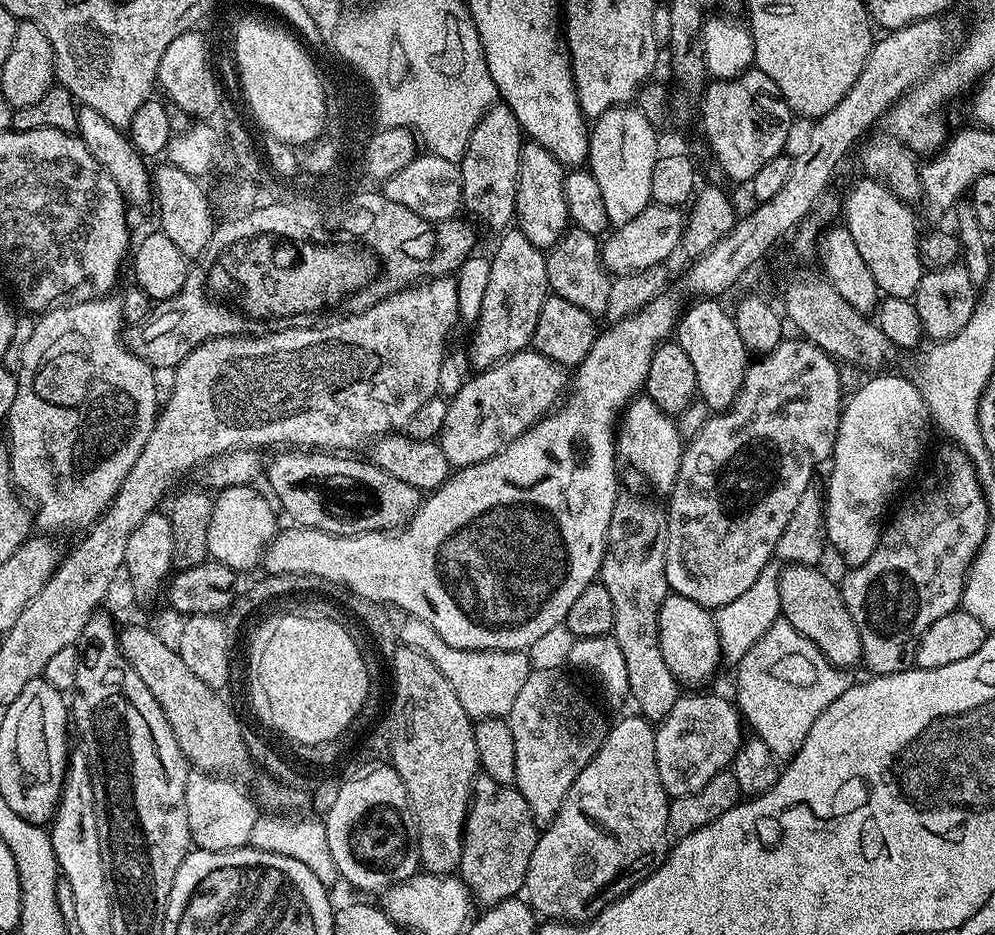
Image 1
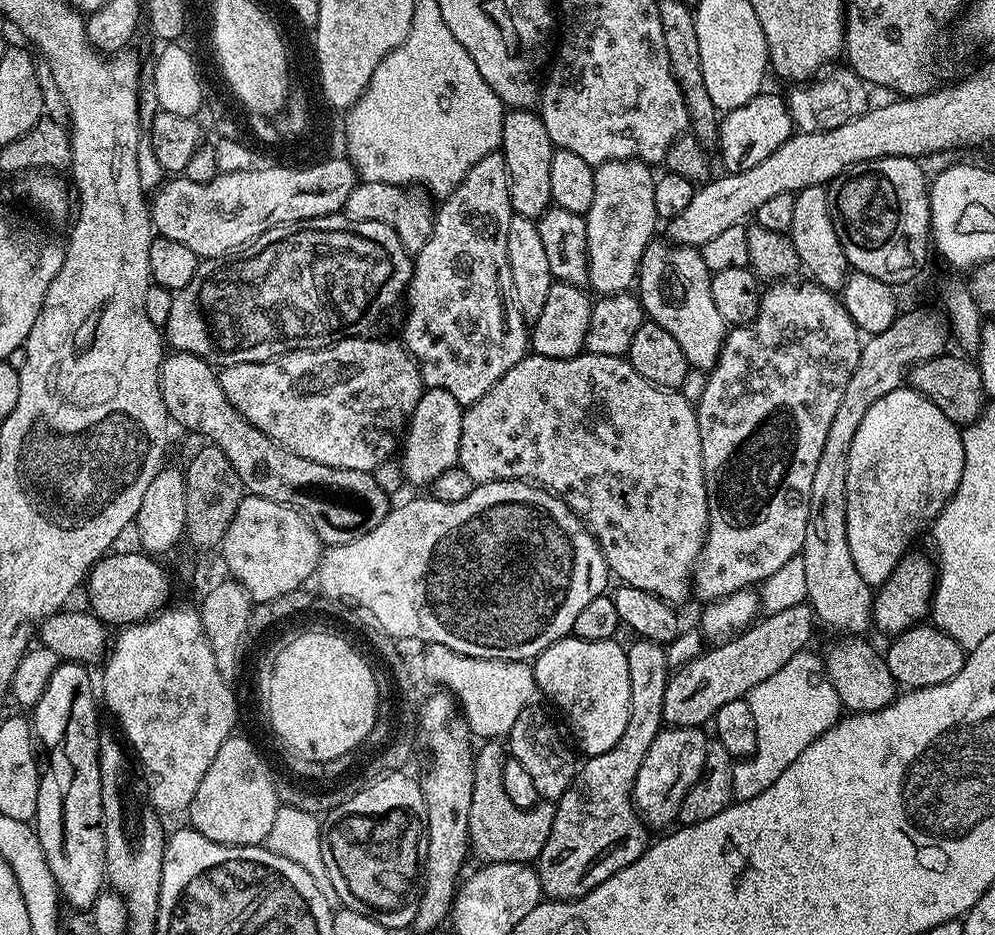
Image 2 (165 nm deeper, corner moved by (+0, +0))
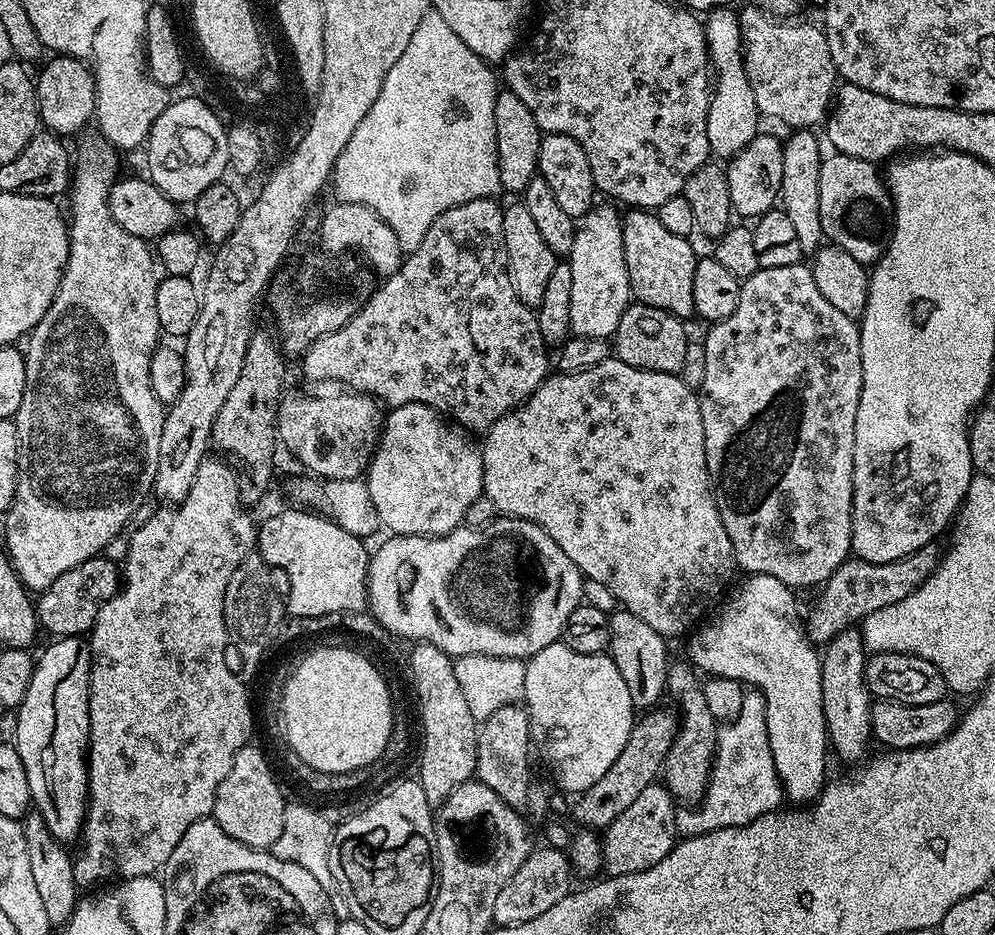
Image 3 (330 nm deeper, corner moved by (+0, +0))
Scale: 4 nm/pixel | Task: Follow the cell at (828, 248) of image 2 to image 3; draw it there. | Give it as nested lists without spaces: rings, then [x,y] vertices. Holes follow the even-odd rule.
[[[796,130],[789,140],[783,141],[784,157],[782,158],[782,182],[780,183],[779,203],[786,214],[790,214],[790,222],[794,222],[794,230],[798,234],[798,246],[801,253],[814,254],[825,243],[822,230],[822,218],[818,210],[818,178],[822,151],[816,141],[815,131]]]

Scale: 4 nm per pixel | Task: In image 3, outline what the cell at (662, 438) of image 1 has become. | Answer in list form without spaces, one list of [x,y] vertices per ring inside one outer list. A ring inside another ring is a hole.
[[[615,358],[606,359],[590,370],[549,374],[523,404],[494,421],[492,427],[483,433],[482,440],[483,495],[488,496],[490,502],[494,502],[497,513],[517,516],[519,520],[529,520],[542,526],[542,530],[546,530],[546,534],[550,534],[550,538],[554,538],[554,542],[562,546],[566,558],[570,558],[570,562],[578,566],[585,578],[602,582],[602,586],[610,590],[610,594],[616,599],[617,605],[622,606],[623,611],[638,614],[638,618],[654,626],[654,630],[658,630],[660,636],[683,637],[689,630],[695,629],[701,617],[725,595],[729,587],[728,579],[732,576],[732,568],[734,569],[732,543],[726,534],[726,526],[722,526],[716,497],[712,495],[712,480],[708,477],[700,397],[690,386],[686,386],[686,382],[681,380],[679,375],[638,370]]]

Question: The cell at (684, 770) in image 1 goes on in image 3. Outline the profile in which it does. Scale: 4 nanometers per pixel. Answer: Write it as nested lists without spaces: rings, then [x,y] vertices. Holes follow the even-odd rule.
[[[655,782],[640,792],[635,801],[624,810],[614,822],[610,822],[608,828],[602,832],[602,868],[608,876],[621,876],[622,874],[638,874],[638,870],[650,870],[650,866],[662,862],[666,854],[677,844],[678,833],[676,831],[676,802],[672,799],[672,793],[661,783]]]

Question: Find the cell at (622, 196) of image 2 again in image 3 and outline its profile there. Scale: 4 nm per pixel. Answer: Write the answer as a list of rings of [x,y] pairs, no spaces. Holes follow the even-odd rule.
[[[597,203],[586,215],[579,217],[574,234],[574,246],[568,251],[566,262],[570,266],[570,326],[572,336],[585,336],[608,340],[615,337],[618,321],[633,299],[630,278],[626,274],[626,258],[622,250],[622,216],[611,208],[611,203]]]

